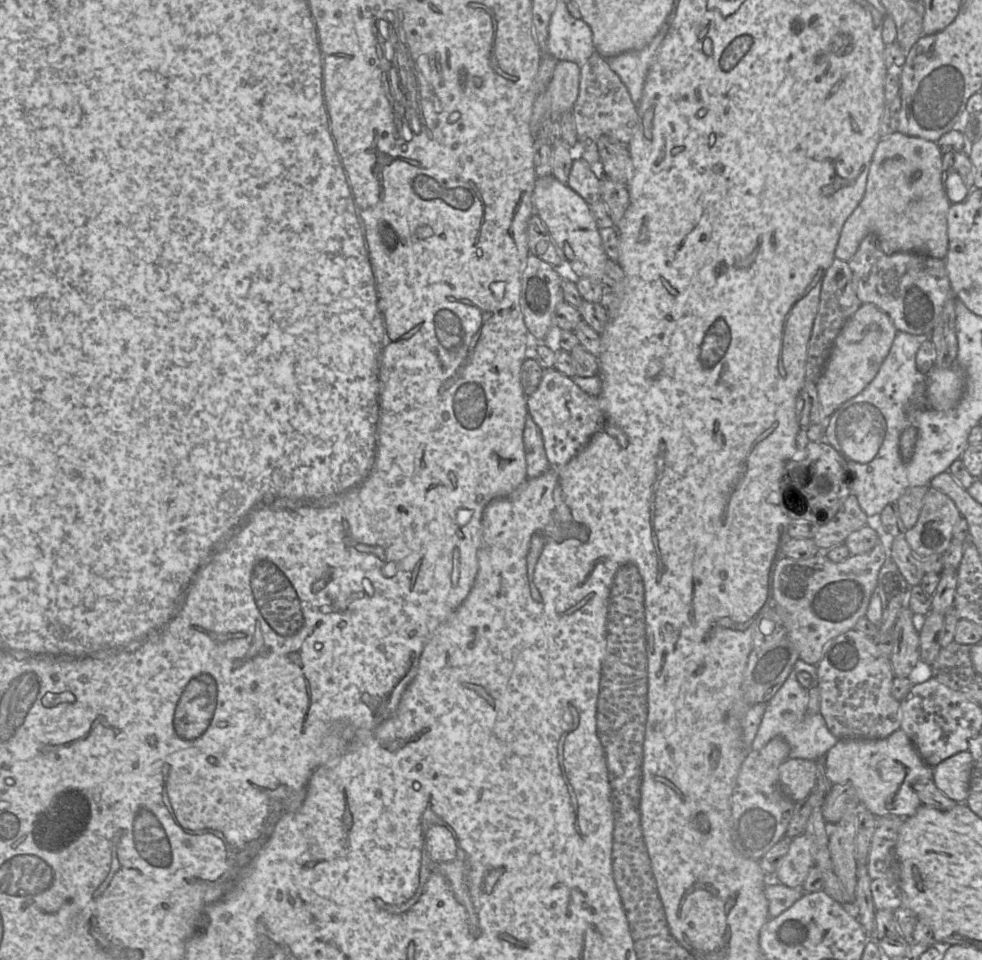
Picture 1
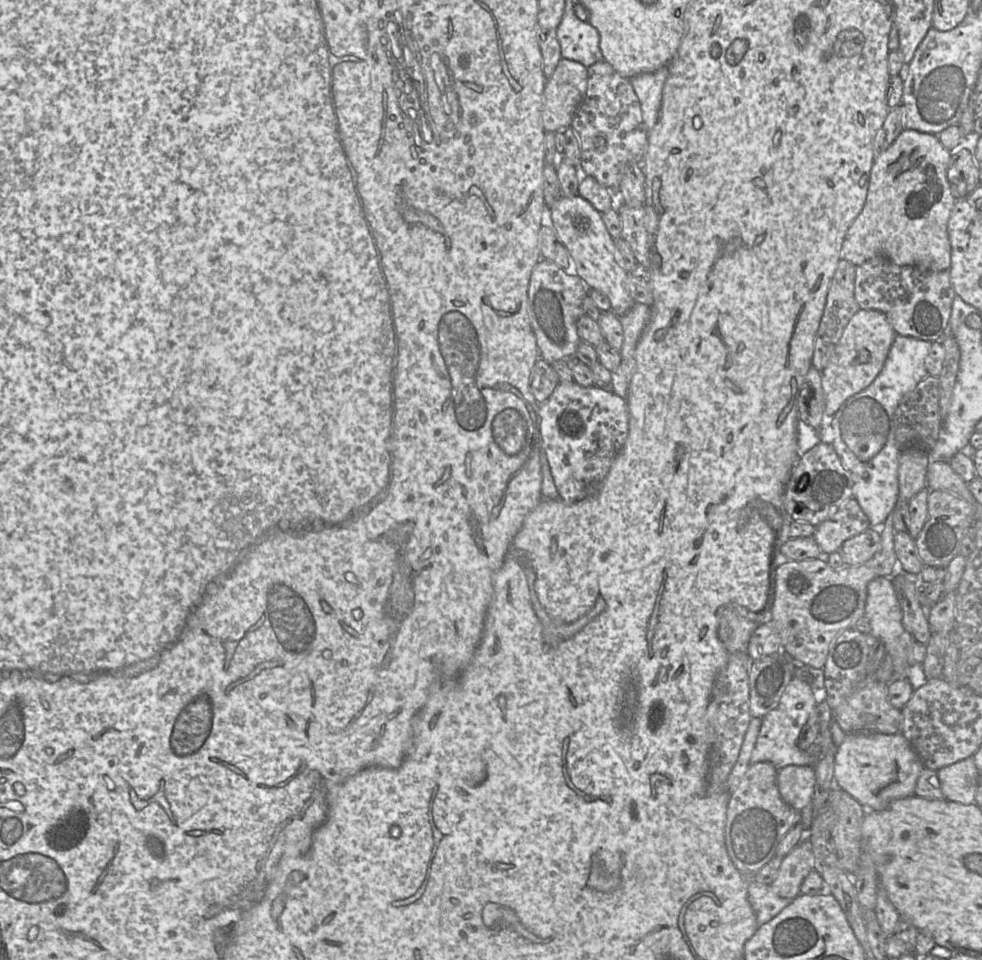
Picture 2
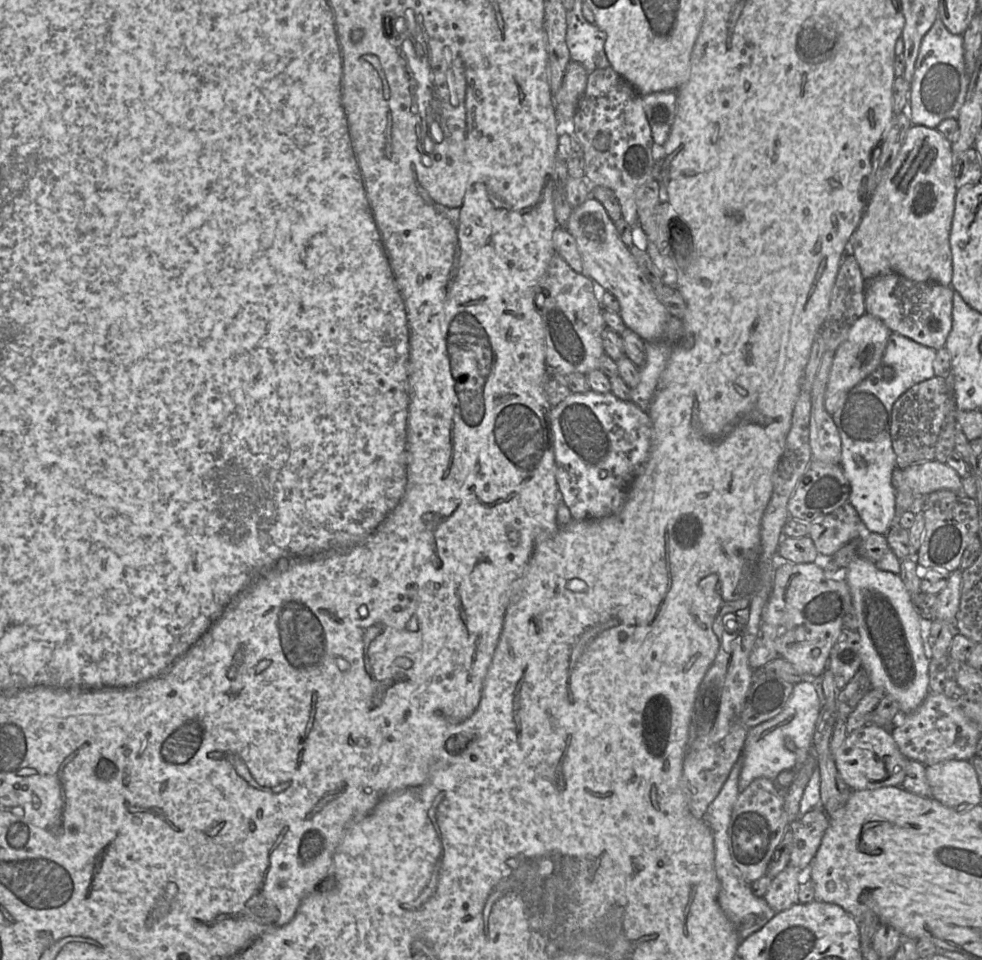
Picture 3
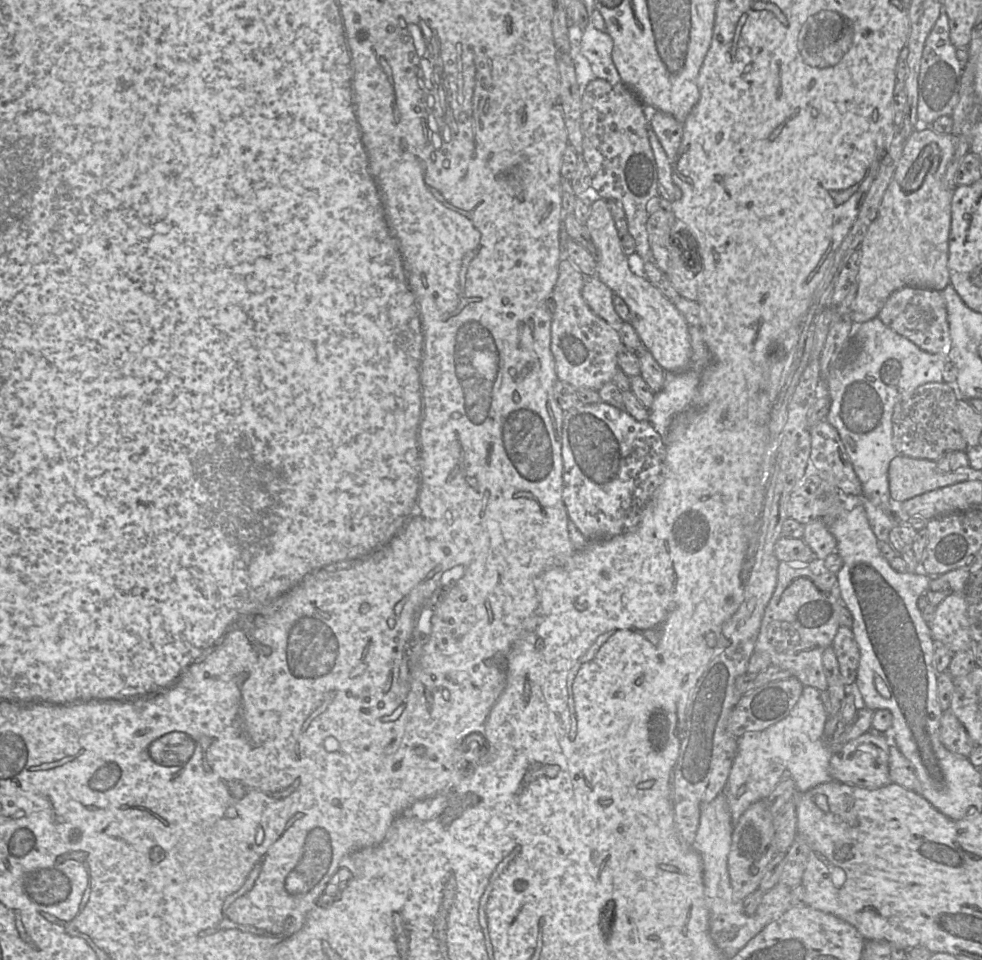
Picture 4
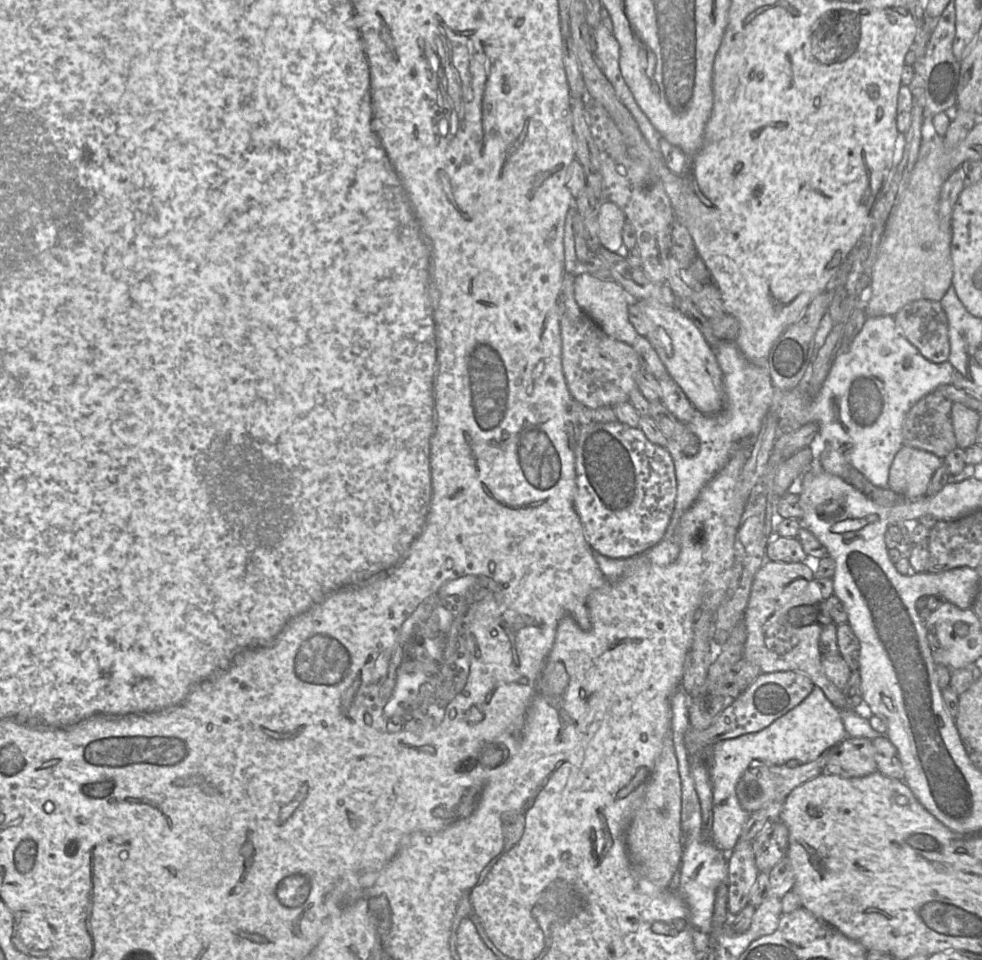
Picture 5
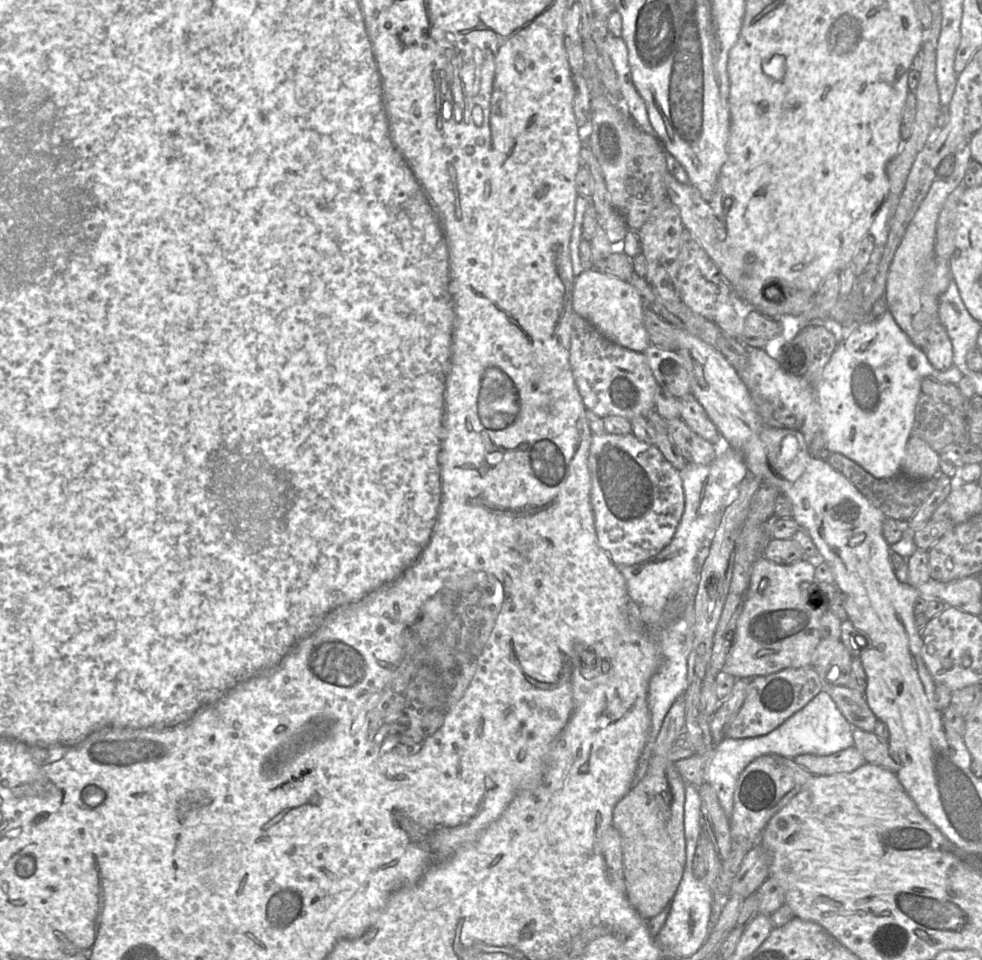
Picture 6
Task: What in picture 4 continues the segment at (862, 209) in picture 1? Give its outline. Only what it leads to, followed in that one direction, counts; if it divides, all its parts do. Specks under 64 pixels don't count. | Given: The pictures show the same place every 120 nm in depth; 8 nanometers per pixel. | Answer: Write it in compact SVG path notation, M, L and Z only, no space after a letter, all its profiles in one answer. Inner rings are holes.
M932 127L915 130L908 138L893 179L880 204L878 215L870 225L860 249L859 287L855 303L851 306L853 324L863 324L878 318L887 299L904 287L942 292L951 284L948 261L954 190L946 186L945 176L957 143L957 135L940 134Z

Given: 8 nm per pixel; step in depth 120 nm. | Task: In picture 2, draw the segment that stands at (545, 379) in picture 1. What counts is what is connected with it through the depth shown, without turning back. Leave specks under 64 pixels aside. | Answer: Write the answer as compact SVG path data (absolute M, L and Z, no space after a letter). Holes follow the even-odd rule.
M561 381L551 396L539 404L538 427L541 447L546 453L559 497L564 502L575 502L590 495L596 485L608 474L616 457L622 450L629 432L627 401L600 387L584 387L575 382Z

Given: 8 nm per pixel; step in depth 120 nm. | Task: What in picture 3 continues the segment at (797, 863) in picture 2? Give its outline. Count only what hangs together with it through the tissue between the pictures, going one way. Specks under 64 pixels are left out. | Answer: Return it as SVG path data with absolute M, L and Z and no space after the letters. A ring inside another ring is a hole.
M788 865L772 879L763 898L776 914L789 909L798 902L799 886L804 873Z

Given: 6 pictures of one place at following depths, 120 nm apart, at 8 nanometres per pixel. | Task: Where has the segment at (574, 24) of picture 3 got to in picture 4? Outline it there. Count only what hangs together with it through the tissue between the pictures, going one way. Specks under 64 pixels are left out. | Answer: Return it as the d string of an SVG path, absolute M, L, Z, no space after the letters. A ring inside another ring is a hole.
M590 18L582 31L579 46L597 78L611 85L623 84L613 61L614 41L607 32L598 30Z

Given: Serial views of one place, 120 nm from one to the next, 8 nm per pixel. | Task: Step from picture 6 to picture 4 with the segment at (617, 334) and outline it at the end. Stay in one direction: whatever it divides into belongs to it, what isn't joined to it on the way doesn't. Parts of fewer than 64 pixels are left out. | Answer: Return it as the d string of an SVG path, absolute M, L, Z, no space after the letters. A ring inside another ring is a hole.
M584 276L582 296L594 314L606 321L616 331L620 329L624 321L614 309L614 293L597 276Z

